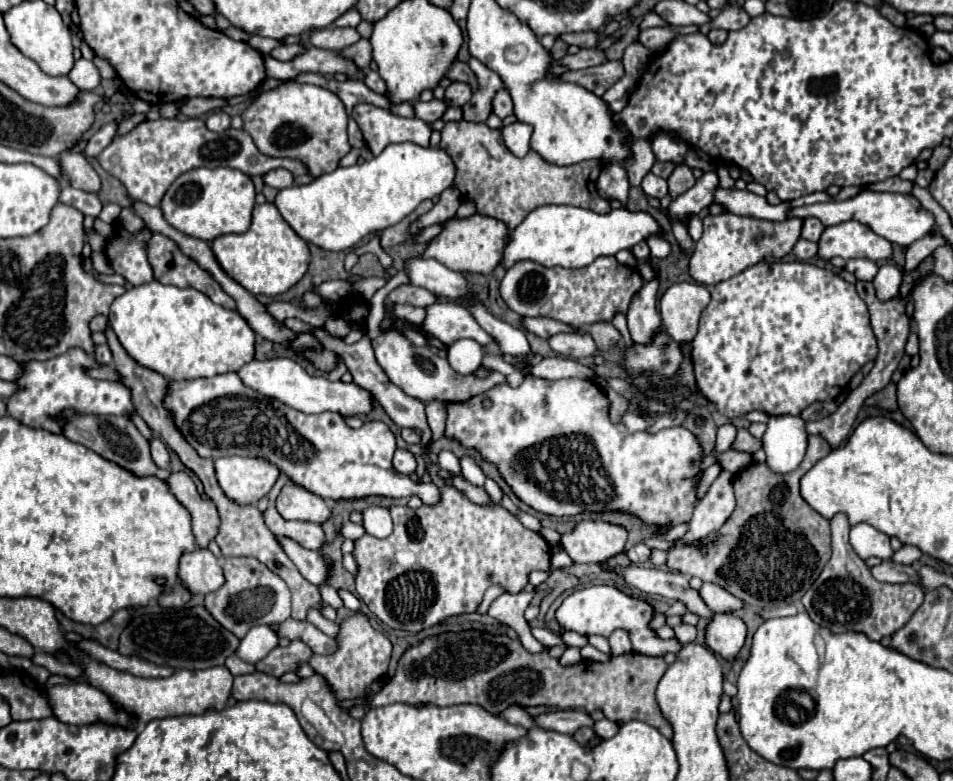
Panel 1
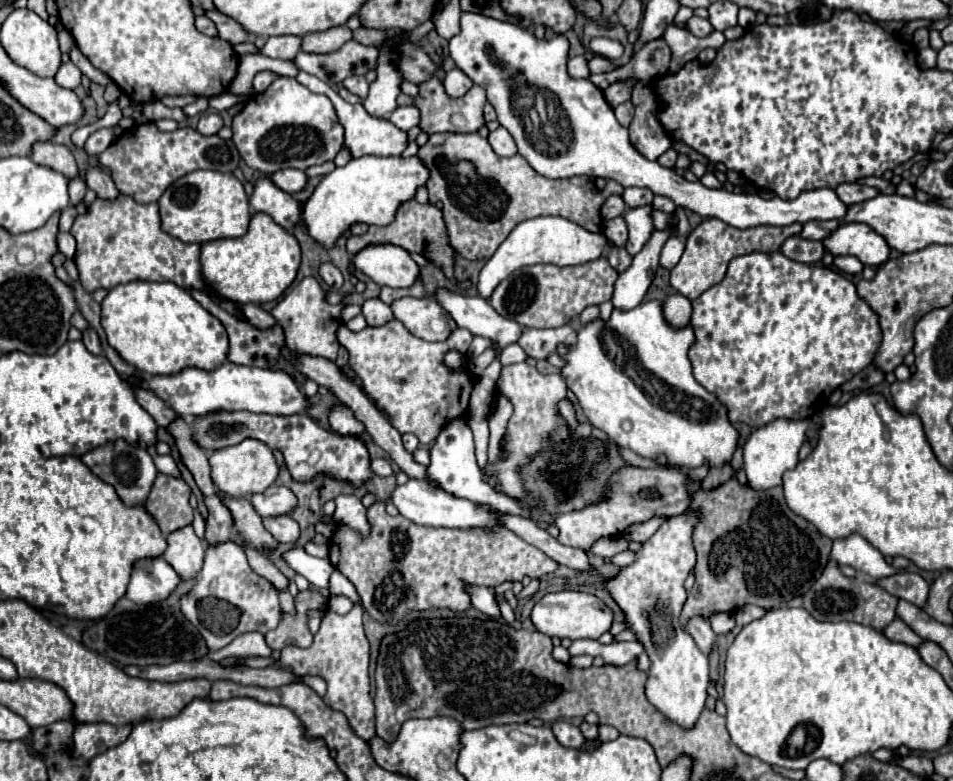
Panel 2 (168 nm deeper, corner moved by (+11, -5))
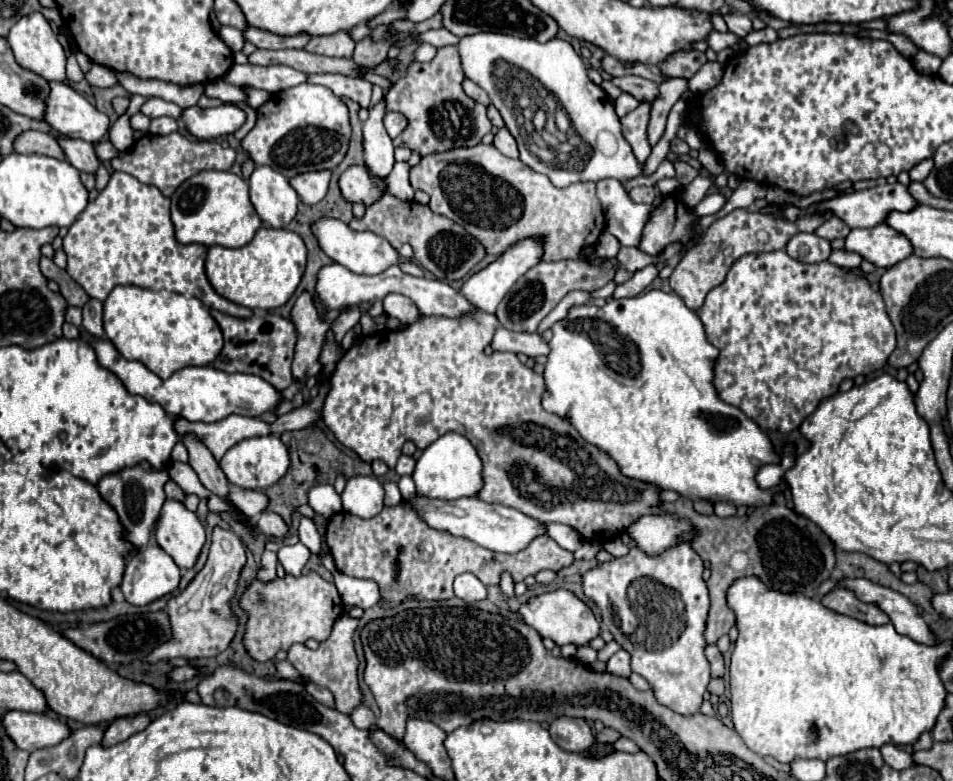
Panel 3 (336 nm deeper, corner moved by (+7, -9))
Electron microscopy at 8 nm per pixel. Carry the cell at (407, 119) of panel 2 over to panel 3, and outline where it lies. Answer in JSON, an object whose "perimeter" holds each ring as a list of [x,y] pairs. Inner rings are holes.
{"perimeter":[[[387,112],[385,118],[383,118],[383,124],[385,124],[387,134],[391,138],[395,138],[405,130],[405,116],[401,116],[399,112]]]}

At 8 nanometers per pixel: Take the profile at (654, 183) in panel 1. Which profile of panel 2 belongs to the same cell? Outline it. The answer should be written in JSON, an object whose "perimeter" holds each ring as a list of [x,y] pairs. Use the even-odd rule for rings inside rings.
{"perimeter":[[[625,188],[623,192],[623,200],[627,204],[627,208],[639,208],[639,206],[647,206],[653,202],[653,192],[649,192],[649,188]]]}

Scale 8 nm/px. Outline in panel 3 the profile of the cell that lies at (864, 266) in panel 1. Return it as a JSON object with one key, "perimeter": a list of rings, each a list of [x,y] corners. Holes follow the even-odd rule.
{"perimeter":[[[833,250],[831,256],[829,256],[829,260],[831,260],[833,264],[841,266],[841,268],[855,270],[855,268],[859,268],[859,264],[861,264],[863,258],[861,258],[857,252],[849,252],[849,250]]]}

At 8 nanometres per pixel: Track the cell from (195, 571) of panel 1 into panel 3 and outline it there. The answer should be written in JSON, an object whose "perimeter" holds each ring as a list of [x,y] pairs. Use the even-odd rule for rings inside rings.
{"perimeter":[[[165,500],[155,526],[155,540],[179,568],[191,568],[205,544],[205,528],[183,502]]]}

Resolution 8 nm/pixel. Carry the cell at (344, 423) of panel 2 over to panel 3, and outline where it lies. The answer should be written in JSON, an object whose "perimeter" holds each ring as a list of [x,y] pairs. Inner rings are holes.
{"perimeter":[[[473,308],[461,318],[423,316],[405,330],[385,330],[375,336],[361,336],[336,366],[323,422],[337,440],[361,460],[383,460],[390,469],[394,469],[401,456],[405,440],[411,440],[419,450],[425,450],[439,436],[457,432],[475,446],[483,462],[483,488],[477,492],[479,500],[505,504],[533,518],[537,506],[537,520],[567,524],[587,542],[607,542],[617,534],[623,534],[637,516],[643,516],[645,512],[663,512],[659,508],[657,488],[621,476],[617,464],[581,440],[579,432],[567,420],[543,410],[543,376],[523,366],[513,352],[493,352],[489,356],[483,352],[497,328],[499,320],[495,314]]]}

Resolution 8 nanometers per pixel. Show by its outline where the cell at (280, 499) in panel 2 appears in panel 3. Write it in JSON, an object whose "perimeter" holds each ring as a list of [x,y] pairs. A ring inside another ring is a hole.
{"perimeter":[[[233,486],[227,494],[227,502],[233,504],[237,510],[241,510],[245,516],[257,516],[267,508],[267,496],[259,490],[239,490]]]}

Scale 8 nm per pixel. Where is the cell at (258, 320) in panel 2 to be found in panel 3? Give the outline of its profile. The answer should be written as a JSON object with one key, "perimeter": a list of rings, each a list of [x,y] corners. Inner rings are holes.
{"perimeter":[[[113,172],[109,184],[99,192],[99,196],[89,202],[85,212],[77,218],[77,222],[69,228],[63,238],[63,250],[67,254],[67,274],[83,286],[83,290],[97,300],[105,300],[105,296],[119,284],[133,284],[149,290],[173,290],[187,298],[199,298],[205,306],[225,312],[237,318],[249,318],[253,312],[245,306],[233,304],[219,296],[205,276],[205,254],[207,246],[203,244],[179,244],[175,238],[173,222],[169,218],[169,198],[163,196],[155,186],[141,184],[137,178],[125,172]]]}

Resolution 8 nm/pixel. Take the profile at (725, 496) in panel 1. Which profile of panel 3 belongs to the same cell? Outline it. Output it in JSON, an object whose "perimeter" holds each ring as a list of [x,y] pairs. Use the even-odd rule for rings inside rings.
{"perimeter":[[[681,544],[681,548],[669,548],[669,552],[663,552],[655,558],[637,552],[637,548],[631,548],[627,556],[597,564],[581,576],[583,594],[597,604],[603,626],[613,634],[613,640],[629,652],[631,670],[641,674],[651,684],[661,704],[683,716],[699,712],[703,704],[703,692],[711,680],[709,662],[705,658],[707,642],[703,636],[709,612],[709,590],[701,574],[703,560],[689,544]]]}

